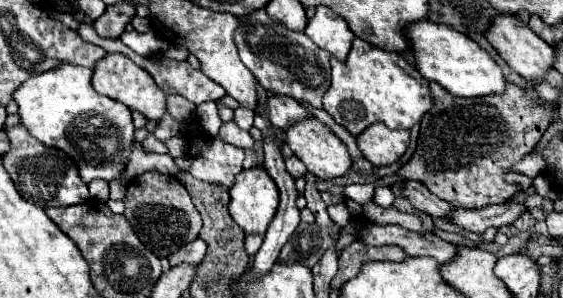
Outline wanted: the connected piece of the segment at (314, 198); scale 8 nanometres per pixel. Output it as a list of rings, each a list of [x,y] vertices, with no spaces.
[[[306,173],[306,191],[304,191],[304,197],[308,201],[306,207],[316,215],[316,223],[328,225],[328,221],[332,221],[332,219],[326,213],[326,203],[320,199],[320,193],[316,191],[314,181],[316,181],[316,177],[312,173]]]

